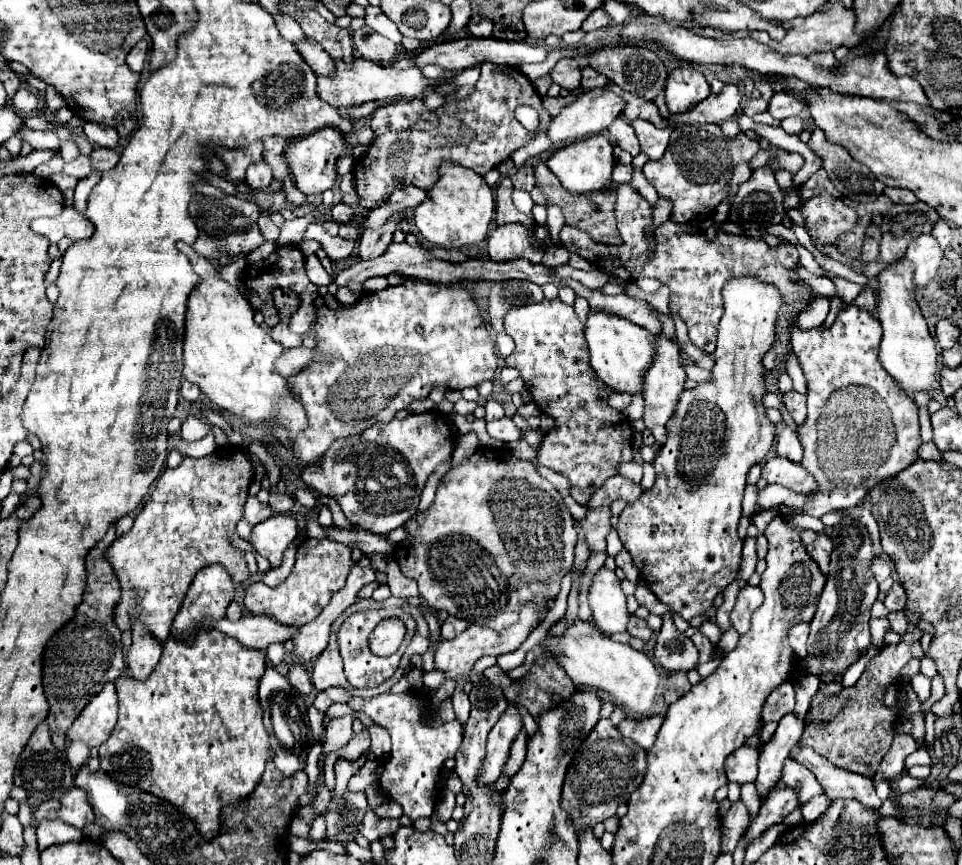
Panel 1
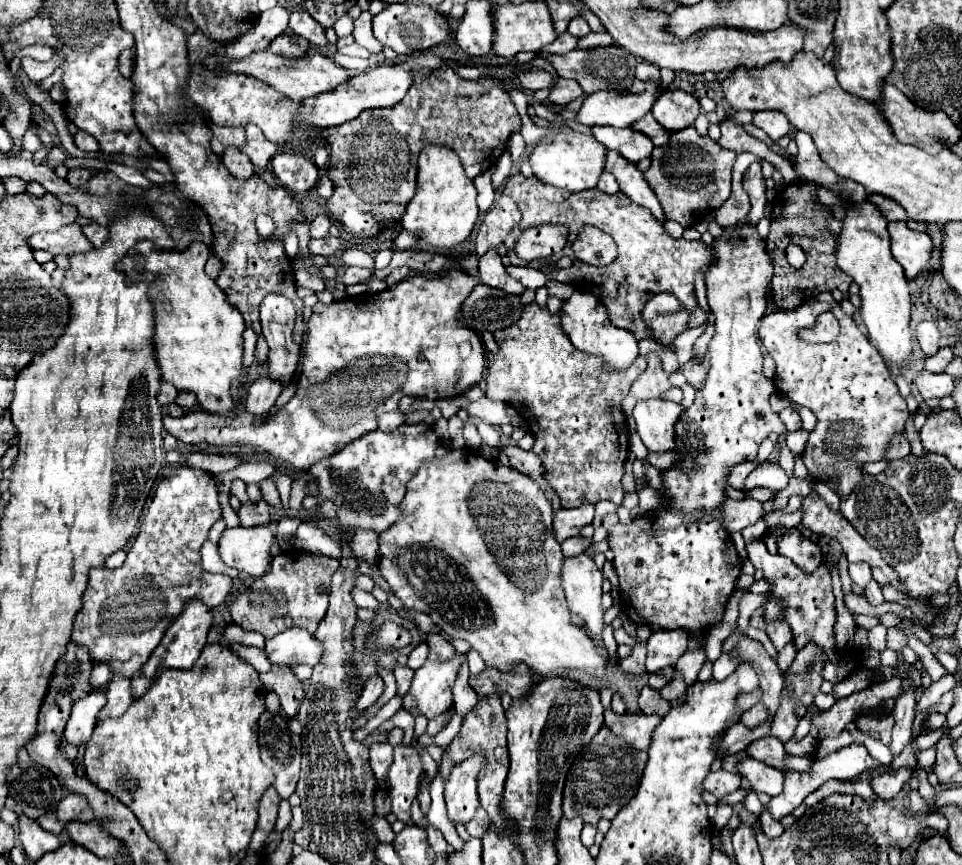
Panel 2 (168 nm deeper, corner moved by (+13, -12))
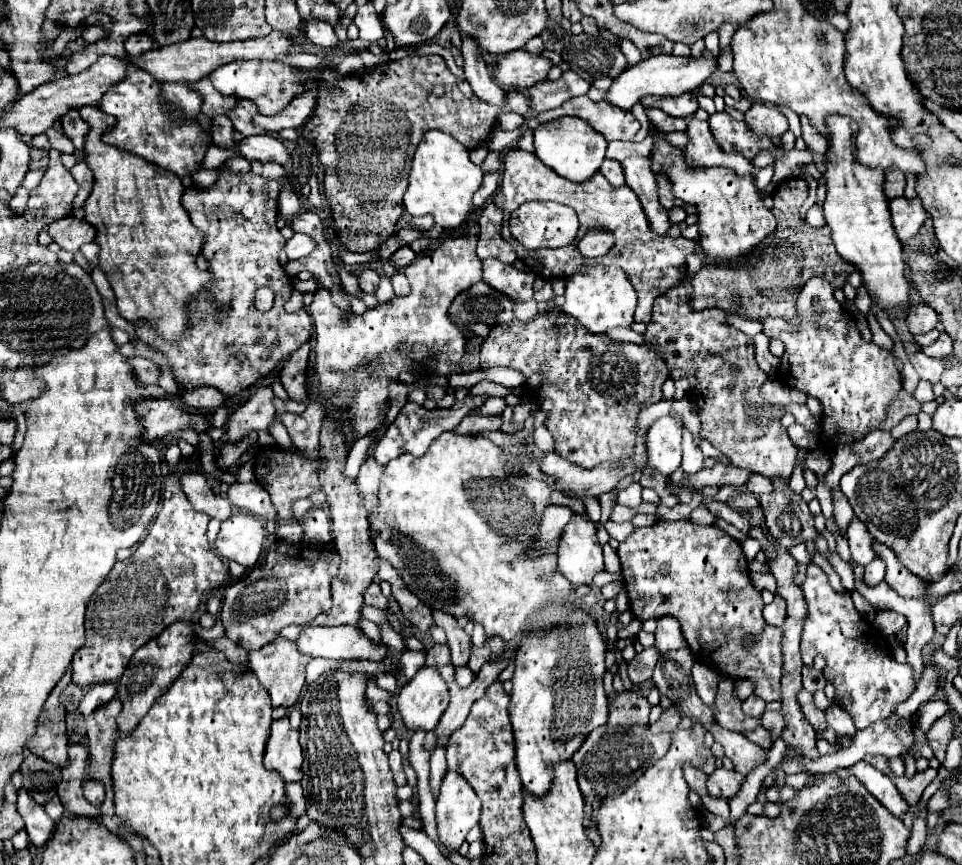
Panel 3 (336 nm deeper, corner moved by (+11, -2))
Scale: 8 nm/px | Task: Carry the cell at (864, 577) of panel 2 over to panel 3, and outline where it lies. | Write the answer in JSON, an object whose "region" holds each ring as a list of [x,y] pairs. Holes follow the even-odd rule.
{"region":[[[854,518],[848,526],[848,544],[850,544],[850,554],[852,560],[866,566],[874,560],[874,550],[872,550],[872,536],[866,530],[866,526],[862,522],[858,522],[858,518]]]}

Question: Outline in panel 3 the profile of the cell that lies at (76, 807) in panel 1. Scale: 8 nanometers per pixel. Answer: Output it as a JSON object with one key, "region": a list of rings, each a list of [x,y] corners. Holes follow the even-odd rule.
{"region":[[[86,780],[84,782],[84,798],[94,804],[94,806],[100,806],[102,800],[104,800],[104,786],[100,782],[94,782],[94,780]]]}

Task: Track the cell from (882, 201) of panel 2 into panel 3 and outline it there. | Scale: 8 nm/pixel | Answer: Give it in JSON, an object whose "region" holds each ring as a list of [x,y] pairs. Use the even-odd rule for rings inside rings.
{"region":[[[890,170],[888,176],[886,176],[886,182],[884,182],[884,194],[888,196],[888,200],[902,198],[904,196],[904,186],[906,186],[906,180],[904,180],[902,172]]]}

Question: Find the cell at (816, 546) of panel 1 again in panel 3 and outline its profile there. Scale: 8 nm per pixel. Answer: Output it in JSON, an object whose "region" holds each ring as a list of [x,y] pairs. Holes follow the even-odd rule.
{"region":[[[772,480],[774,492],[760,496],[760,506],[766,518],[768,532],[774,540],[784,546],[796,546],[800,542],[810,542],[818,538],[814,528],[814,516],[808,510],[808,504],[788,490],[788,484],[782,480]]]}

